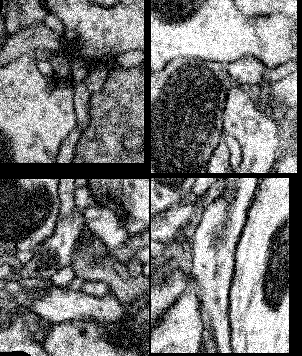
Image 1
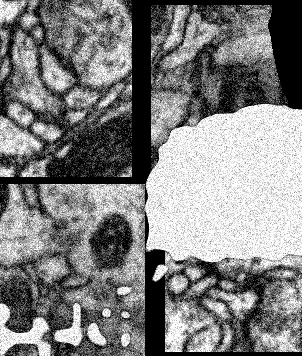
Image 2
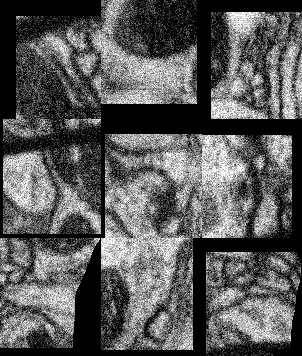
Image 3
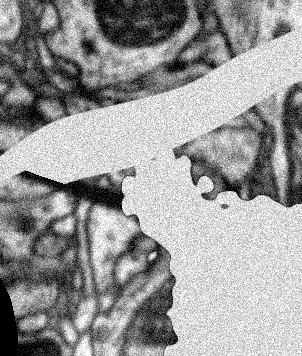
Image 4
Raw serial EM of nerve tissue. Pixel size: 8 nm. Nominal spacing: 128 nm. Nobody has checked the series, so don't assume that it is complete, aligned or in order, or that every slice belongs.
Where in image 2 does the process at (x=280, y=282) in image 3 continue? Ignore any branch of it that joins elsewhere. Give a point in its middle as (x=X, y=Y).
(x=179, y=284)

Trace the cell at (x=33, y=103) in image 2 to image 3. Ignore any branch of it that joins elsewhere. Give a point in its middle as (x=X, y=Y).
(x=19, y=255)

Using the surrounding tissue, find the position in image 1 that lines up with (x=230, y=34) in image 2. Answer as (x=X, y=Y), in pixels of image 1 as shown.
(x=268, y=187)

